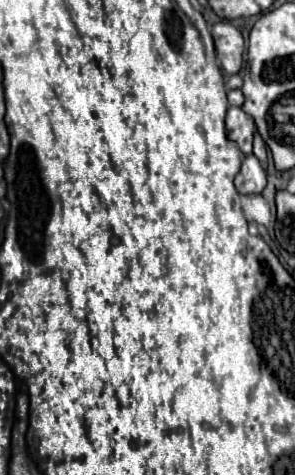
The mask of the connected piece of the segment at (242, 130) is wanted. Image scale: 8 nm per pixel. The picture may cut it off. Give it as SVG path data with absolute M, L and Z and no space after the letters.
M229 107L225 125L227 125L229 139L237 141L243 155L249 155L251 145L253 145L253 135L257 131L257 125L255 125L253 117L249 117L241 107Z

